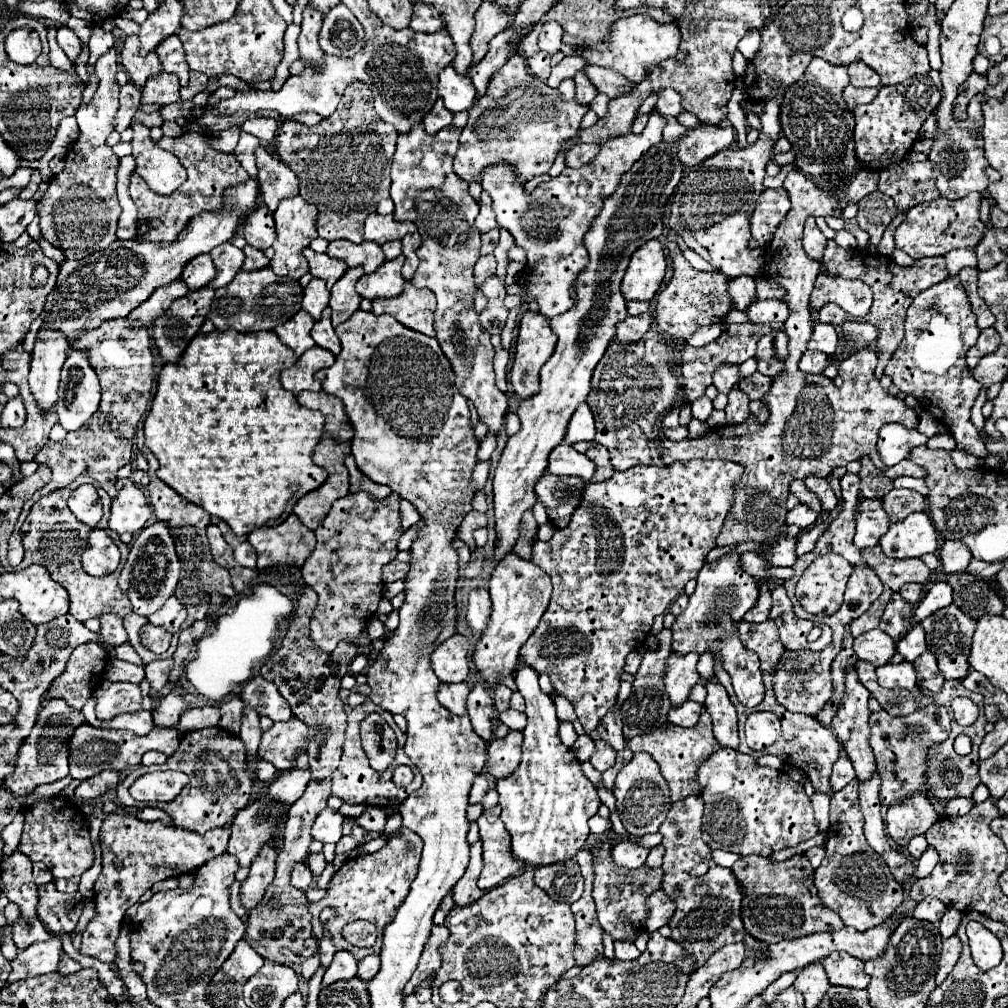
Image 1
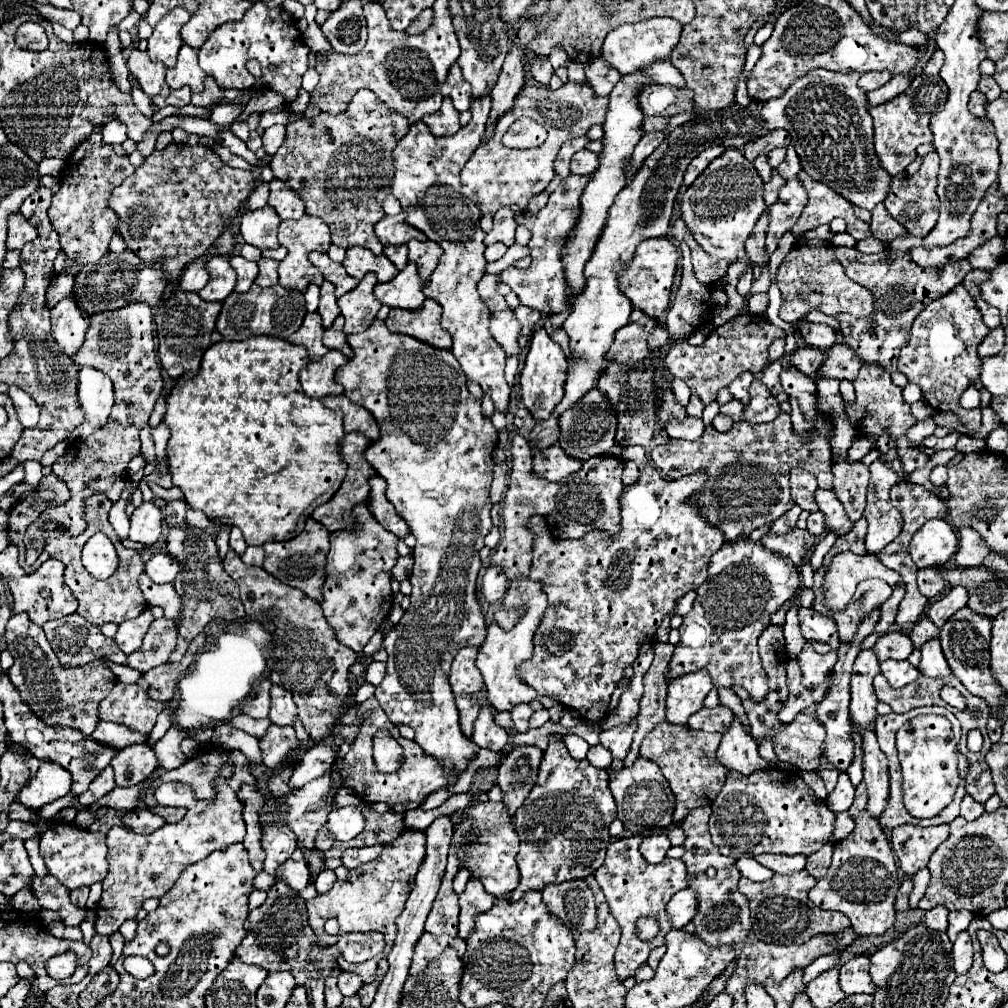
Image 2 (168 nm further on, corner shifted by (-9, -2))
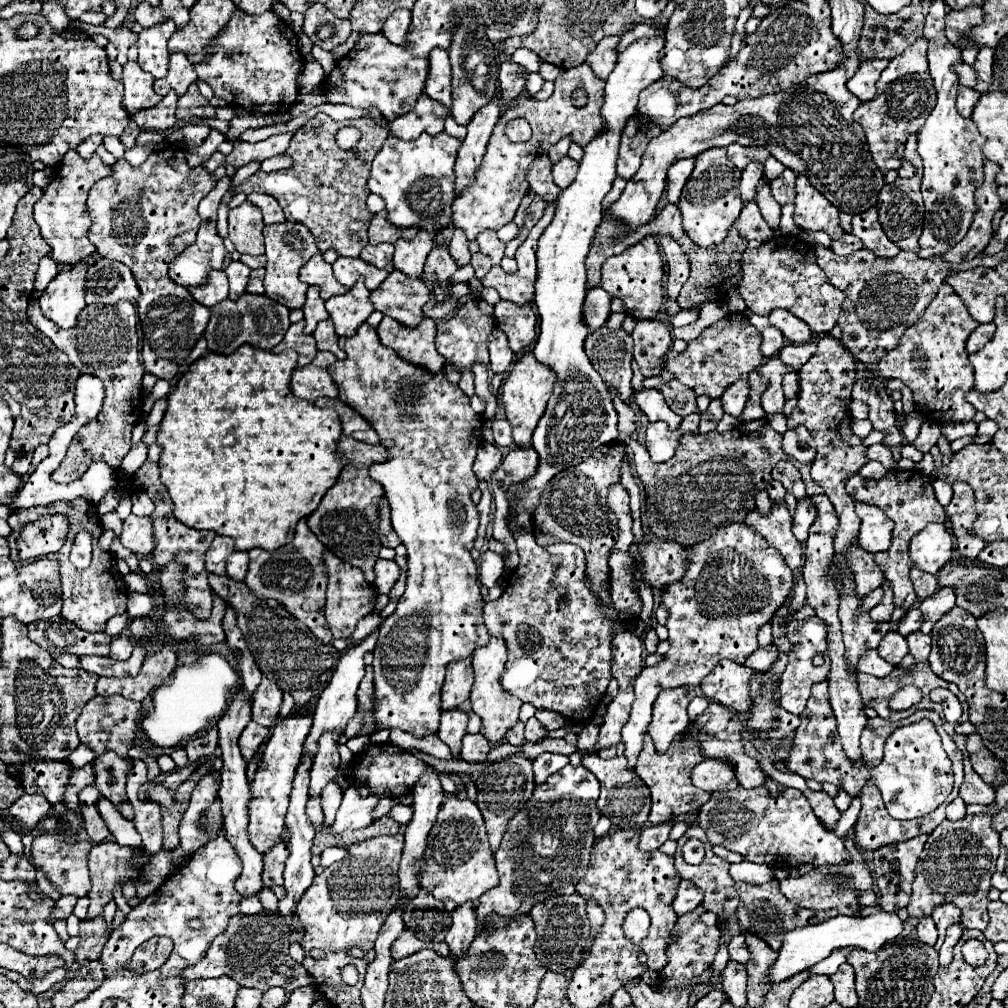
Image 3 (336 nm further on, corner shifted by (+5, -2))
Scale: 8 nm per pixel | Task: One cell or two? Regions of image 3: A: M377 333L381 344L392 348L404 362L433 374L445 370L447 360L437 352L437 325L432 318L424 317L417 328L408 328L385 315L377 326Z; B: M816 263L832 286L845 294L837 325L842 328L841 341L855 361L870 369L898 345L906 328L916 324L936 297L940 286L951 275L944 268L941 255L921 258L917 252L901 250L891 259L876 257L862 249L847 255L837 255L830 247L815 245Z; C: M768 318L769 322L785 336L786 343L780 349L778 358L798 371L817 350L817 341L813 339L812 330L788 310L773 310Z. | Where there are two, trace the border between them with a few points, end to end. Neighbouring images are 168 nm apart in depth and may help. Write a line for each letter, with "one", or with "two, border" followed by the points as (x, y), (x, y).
A: one
B: one
C: two, border (813, 340), (799, 343), (786, 342)

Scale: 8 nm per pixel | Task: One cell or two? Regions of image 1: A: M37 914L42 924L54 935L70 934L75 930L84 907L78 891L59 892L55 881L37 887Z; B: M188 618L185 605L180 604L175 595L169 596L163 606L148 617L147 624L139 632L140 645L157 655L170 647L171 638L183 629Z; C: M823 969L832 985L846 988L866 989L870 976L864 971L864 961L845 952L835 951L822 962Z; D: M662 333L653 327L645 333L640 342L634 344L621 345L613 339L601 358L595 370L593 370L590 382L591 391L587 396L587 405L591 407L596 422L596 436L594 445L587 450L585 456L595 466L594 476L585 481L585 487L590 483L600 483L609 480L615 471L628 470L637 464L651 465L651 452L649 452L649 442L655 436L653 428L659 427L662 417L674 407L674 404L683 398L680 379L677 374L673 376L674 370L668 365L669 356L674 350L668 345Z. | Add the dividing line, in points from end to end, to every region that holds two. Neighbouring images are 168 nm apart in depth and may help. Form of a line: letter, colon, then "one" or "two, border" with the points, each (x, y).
A: one
B: two, border (147, 621), (164, 627), (172, 635)
C: one
D: two, border (594, 444), (602, 445), (607, 450), (610, 463), (615, 470)

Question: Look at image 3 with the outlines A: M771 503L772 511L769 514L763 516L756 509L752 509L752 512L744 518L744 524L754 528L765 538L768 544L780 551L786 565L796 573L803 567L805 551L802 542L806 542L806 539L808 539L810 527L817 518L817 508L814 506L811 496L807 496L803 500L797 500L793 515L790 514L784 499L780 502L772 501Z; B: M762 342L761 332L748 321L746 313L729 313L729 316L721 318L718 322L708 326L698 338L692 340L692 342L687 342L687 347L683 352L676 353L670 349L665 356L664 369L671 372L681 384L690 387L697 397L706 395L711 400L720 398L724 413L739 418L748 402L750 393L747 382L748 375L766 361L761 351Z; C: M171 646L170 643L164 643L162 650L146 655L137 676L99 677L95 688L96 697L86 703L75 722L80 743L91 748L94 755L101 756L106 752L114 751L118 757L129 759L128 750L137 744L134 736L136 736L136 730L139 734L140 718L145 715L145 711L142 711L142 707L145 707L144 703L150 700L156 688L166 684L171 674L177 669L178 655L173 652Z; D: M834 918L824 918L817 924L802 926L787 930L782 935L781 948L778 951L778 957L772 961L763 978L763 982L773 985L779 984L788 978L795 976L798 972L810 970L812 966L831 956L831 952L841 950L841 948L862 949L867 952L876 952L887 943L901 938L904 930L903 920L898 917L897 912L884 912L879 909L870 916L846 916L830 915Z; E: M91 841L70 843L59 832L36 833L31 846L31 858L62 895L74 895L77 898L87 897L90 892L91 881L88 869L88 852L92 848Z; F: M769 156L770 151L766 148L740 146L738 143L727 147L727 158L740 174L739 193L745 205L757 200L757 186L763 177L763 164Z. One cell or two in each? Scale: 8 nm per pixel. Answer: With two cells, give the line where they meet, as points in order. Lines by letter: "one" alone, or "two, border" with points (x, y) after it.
A: two, border (793, 515), (792, 533), (801, 543)
B: two, border (746, 380), (738, 379), (732, 383), (720, 398)
C: two, border (97, 695), (119, 694), (128, 699), (143, 703)
D: one
E: one
F: two, border (762, 165), (752, 160), (745, 168), (738, 172)

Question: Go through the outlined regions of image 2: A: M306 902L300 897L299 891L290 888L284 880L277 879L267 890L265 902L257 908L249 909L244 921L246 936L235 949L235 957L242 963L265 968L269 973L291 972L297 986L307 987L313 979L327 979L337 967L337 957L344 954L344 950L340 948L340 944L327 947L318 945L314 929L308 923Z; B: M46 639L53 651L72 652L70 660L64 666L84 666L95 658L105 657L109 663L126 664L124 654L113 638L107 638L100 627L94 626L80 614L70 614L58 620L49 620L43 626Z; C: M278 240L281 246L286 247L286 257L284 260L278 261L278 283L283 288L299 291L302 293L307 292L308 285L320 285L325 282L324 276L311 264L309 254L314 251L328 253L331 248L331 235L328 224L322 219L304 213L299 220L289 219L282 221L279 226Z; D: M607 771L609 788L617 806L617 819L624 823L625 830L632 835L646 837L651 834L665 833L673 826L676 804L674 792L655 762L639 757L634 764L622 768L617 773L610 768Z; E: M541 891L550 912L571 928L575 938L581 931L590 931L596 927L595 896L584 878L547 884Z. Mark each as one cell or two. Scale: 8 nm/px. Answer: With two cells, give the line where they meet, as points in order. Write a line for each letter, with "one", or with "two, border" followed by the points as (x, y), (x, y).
A: one
B: one
C: one
D: one
E: one

